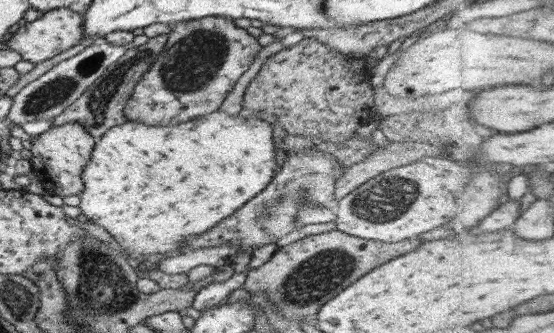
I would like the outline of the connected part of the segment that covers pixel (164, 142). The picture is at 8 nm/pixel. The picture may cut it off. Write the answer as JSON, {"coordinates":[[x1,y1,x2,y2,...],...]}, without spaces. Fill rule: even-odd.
{"coordinates":[[218,109,212,113,197,117,192,121,176,125,176,127,164,127,164,125,146,125,140,121,127,121,122,125,115,125,106,130,95,142,90,159,81,178,84,182,84,189,79,193,81,213,88,217,89,221,100,225,118,242,120,247,125,247,131,254,133,260,147,266,146,261,160,256,172,255,179,251,179,245,185,241,212,229,219,221,226,219,235,211,238,211,247,201,256,197,267,185,270,185,274,174,278,170,276,165,276,146,272,140,271,123,264,122,260,118,241,118,239,114,230,115]]}

